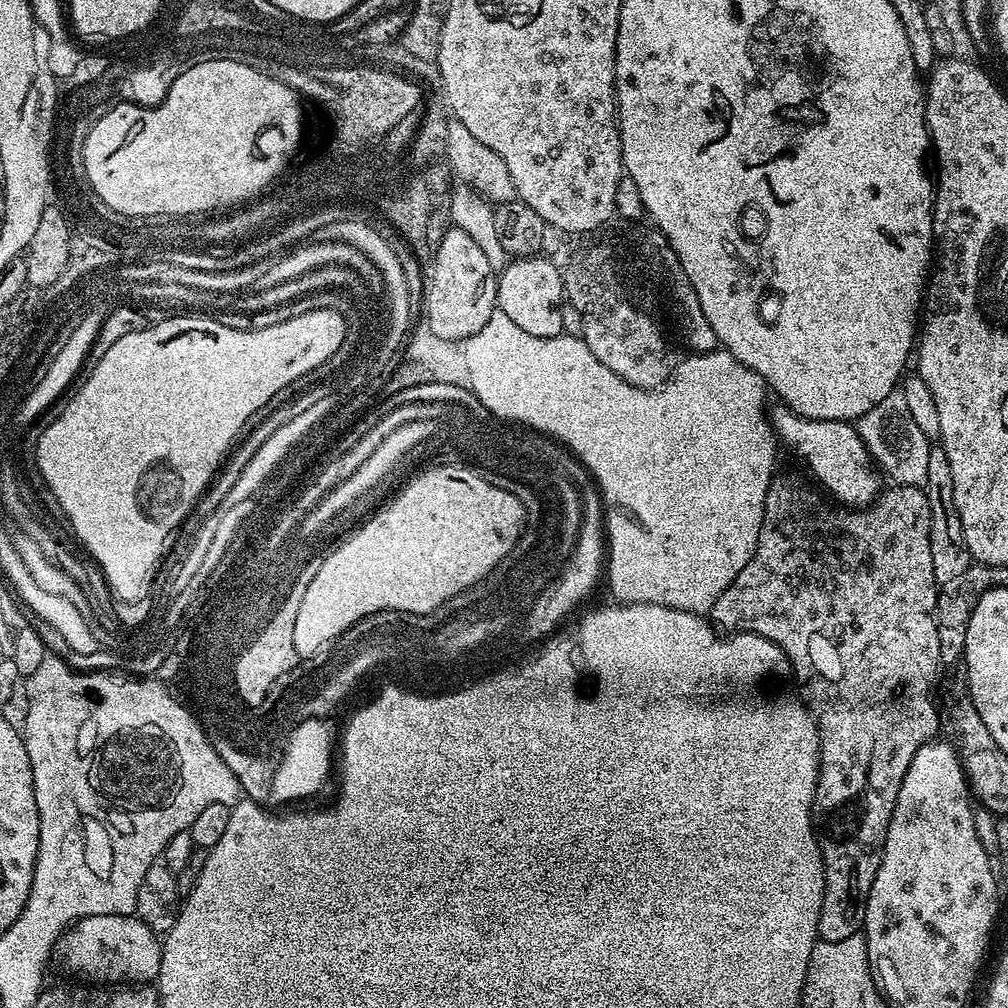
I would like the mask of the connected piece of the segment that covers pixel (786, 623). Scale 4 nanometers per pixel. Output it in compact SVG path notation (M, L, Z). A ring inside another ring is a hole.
M773 475L772 483L768 485L764 503L764 521L760 527L754 554L750 562L742 566L738 578L734 578L734 582L730 582L730 586L726 586L722 594L718 594L710 616L717 625L720 623L724 627L721 629L729 633L756 632L762 638L778 645L786 654L789 666L792 667L792 675L798 685L799 695L808 705L808 710L816 721L816 728L820 732L820 773L816 783L816 793L812 799L812 822L820 841L820 853L824 859L824 897L818 918L818 937L826 942L842 942L842 938L850 938L863 929L870 886L874 886L874 874L878 874L878 866L884 853L886 830L890 826L890 818L894 814L898 790L906 778L906 770L910 770L910 762L914 762L914 754L918 754L918 750L924 744L933 743L937 739L936 731L939 733L942 728L938 708L932 705L932 687L936 684L936 675L942 671L939 627L936 617L938 585L934 578L934 562L930 559L930 538L928 537L930 502L923 488L911 488L905 484L888 486L871 504L859 510L853 510L847 506L833 506L822 495L819 487L805 480L800 476Z

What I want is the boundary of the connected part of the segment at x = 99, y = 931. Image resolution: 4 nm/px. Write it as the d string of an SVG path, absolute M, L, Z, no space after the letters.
M94 914L83 916L63 932L54 952L70 971L85 976L85 981L144 986L159 977L163 949L161 937L135 914Z

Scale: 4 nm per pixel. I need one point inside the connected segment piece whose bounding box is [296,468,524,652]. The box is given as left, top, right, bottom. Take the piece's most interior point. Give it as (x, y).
(448, 528)

